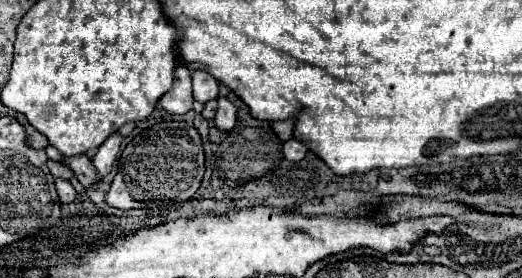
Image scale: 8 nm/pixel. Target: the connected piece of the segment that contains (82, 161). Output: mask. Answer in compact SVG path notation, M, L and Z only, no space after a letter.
M88 155L62 157L62 163L68 165L68 167L74 171L74 175L78 177L78 181L80 181L86 189L90 189L90 185L98 179L98 177L96 177L96 169L94 169L92 161L88 159Z

